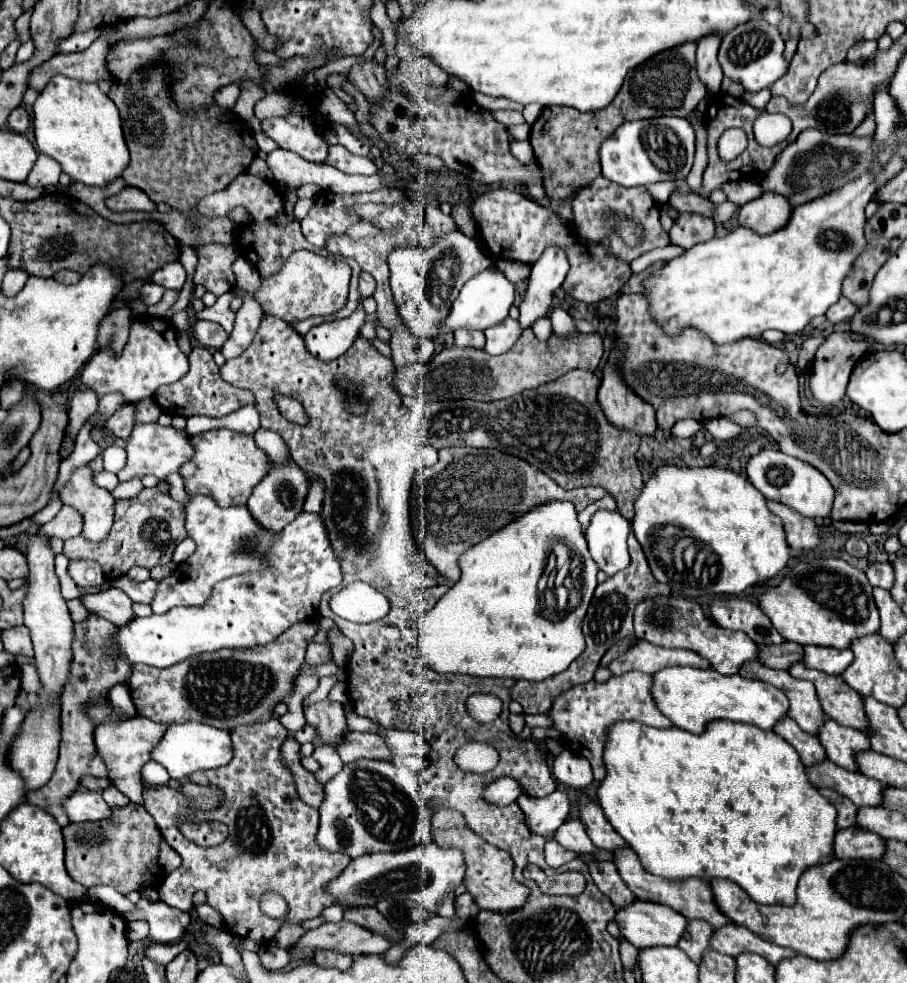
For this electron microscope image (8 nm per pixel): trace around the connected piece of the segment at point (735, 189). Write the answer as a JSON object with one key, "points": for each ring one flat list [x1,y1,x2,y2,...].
{"points":[[738,180,738,182,728,182,722,186,722,190,726,192,728,200,738,204,738,206,744,206,746,202,758,198,762,194,762,186,756,184,756,182,748,182,748,180]]}

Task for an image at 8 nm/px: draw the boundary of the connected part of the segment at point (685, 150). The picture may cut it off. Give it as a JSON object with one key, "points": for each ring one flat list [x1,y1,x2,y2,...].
{"points":[[650,118,624,122,602,142,602,176,624,186,646,186,662,180,686,178,694,160,694,130,686,118]]}

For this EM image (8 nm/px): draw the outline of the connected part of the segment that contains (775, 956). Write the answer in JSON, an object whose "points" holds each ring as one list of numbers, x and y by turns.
{"points":[[726,924,724,928,716,930,714,936,712,936,712,950,720,952,720,954,726,954,726,956,732,956,732,958,736,958,744,952,760,954,772,966,776,966,784,958,796,956,794,950,776,946,776,944,756,936,754,932,746,930,744,926,738,926,738,924]]}

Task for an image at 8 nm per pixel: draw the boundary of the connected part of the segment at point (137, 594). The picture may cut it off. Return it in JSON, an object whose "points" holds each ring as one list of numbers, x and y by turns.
{"points":[[120,576,118,580,112,582,112,586,126,592,132,602,142,602,142,604,150,604,154,600,154,592,158,590,158,582,152,580,152,578,146,580,146,582,136,584,128,576]]}

